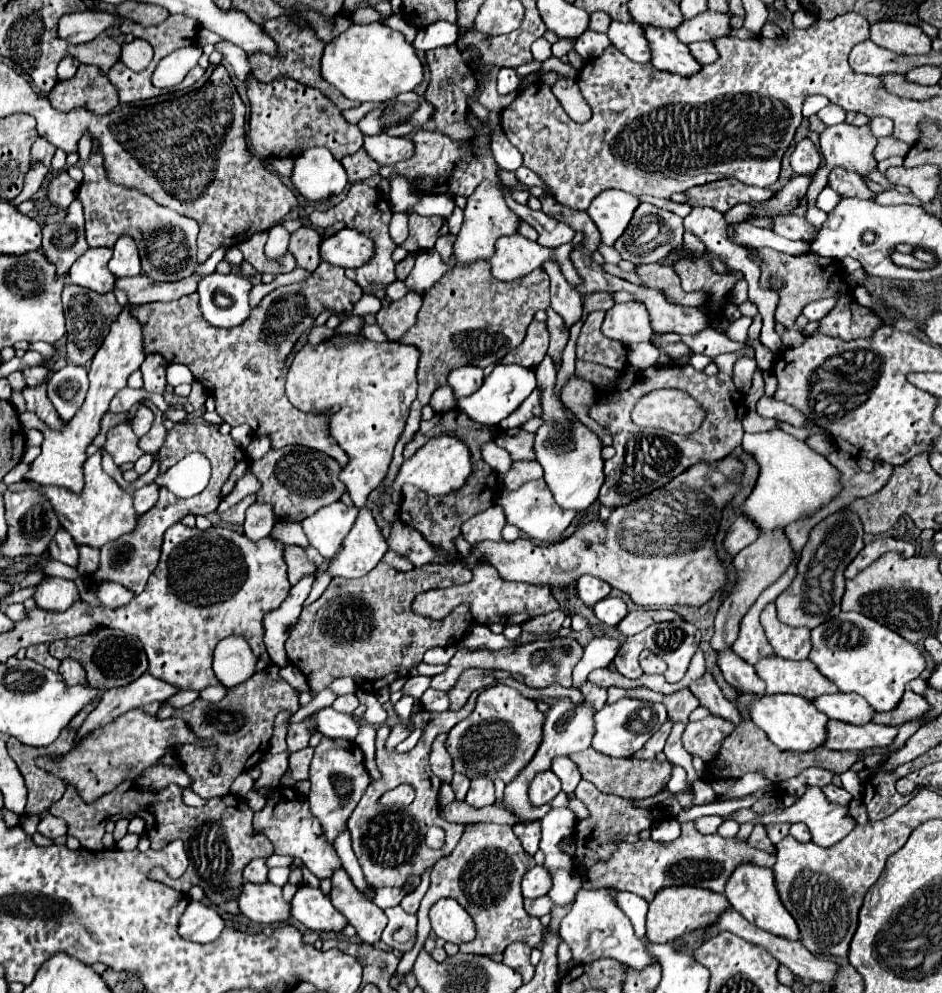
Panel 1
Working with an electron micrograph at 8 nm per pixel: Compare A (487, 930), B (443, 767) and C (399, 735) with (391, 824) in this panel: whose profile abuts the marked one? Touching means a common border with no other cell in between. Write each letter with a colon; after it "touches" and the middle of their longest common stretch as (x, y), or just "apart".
A: touches (452, 848)
B: touches (428, 760)
C: touches (386, 742)

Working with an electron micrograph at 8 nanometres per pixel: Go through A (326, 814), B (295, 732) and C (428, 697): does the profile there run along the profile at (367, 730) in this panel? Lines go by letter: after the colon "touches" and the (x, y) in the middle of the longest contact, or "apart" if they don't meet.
A: touches (364, 760)
B: apart
C: apart

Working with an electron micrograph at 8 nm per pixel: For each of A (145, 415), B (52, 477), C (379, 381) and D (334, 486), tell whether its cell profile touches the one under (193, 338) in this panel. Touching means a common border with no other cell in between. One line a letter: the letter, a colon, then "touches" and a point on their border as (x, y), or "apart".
A: apart
B: touches (142, 329)
C: touches (317, 412)
D: touches (314, 449)

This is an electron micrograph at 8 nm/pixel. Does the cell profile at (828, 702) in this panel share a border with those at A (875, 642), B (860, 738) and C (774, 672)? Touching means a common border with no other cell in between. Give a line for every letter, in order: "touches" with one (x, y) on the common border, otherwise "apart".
A: touches (859, 695)
B: touches (850, 723)
C: touches (824, 693)

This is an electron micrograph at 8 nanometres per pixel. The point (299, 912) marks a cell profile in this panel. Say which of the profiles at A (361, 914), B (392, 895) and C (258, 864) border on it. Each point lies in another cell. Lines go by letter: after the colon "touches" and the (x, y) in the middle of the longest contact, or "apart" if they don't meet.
A: touches (338, 909)
B: apart
C: apart

